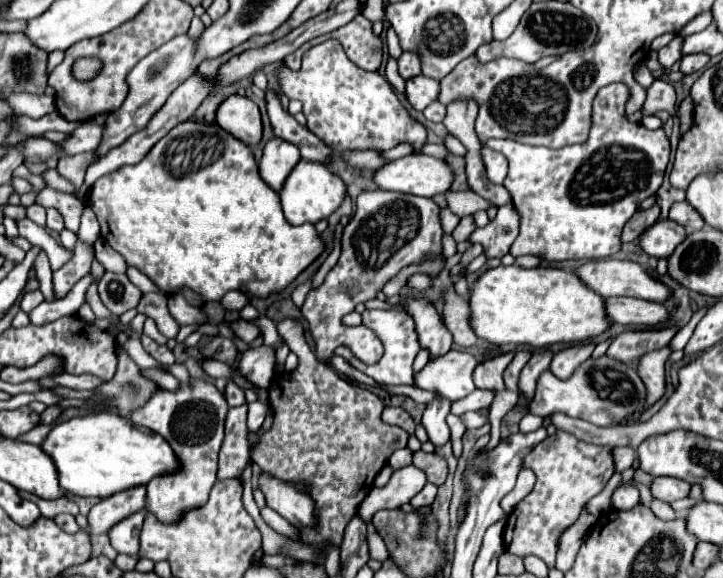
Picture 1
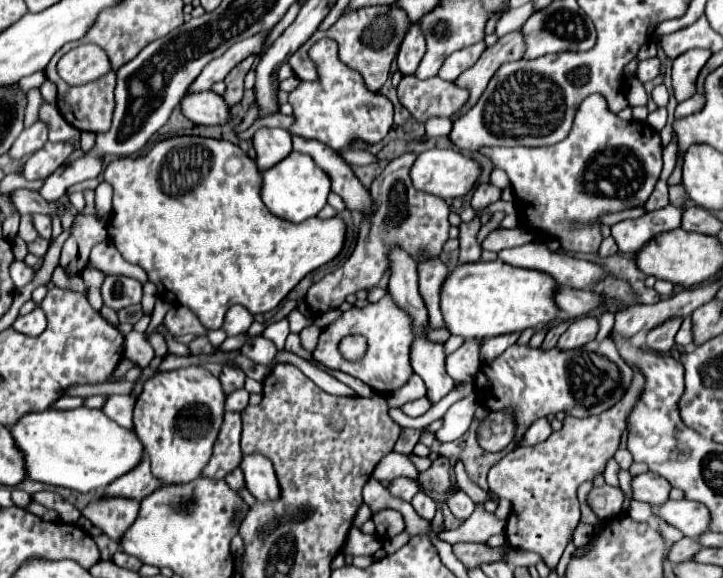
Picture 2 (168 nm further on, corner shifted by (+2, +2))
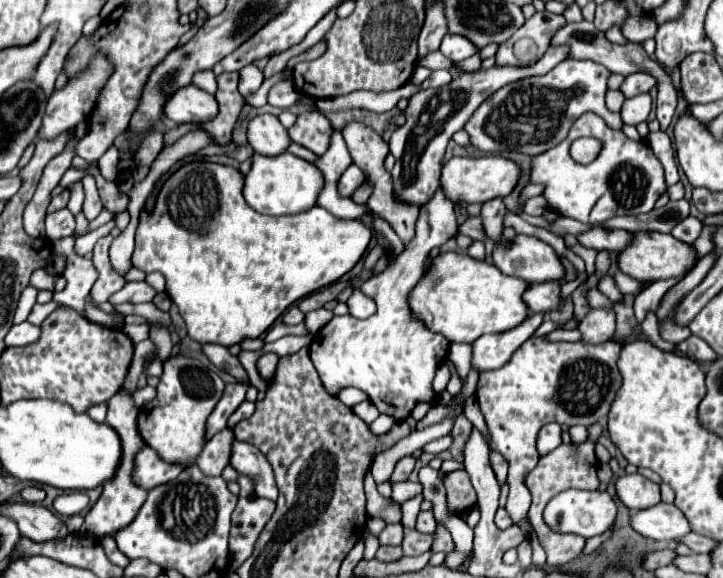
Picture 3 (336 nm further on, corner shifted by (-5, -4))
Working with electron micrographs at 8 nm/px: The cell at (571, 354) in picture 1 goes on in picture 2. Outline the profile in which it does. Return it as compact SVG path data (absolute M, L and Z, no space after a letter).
M585 317L585 319L579 319L575 323L569 325L569 329L561 335L557 347L559 351L569 351L569 349L577 349L581 345L587 345L589 341L595 339L599 331L599 321L593 319L593 317Z

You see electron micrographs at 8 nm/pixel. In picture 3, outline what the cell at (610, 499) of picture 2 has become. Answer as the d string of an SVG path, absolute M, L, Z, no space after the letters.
M568 489L560 495L552 497L544 507L544 521L546 525L556 533L574 533L584 539L602 535L612 527L616 519L616 503L614 499L604 491L580 491L580 489Z

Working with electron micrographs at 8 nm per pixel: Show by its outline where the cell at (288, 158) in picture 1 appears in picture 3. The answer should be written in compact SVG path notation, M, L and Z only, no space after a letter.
M262 113L248 123L248 143L256 153L274 157L284 153L292 141L288 139L288 131L278 121L278 117Z

